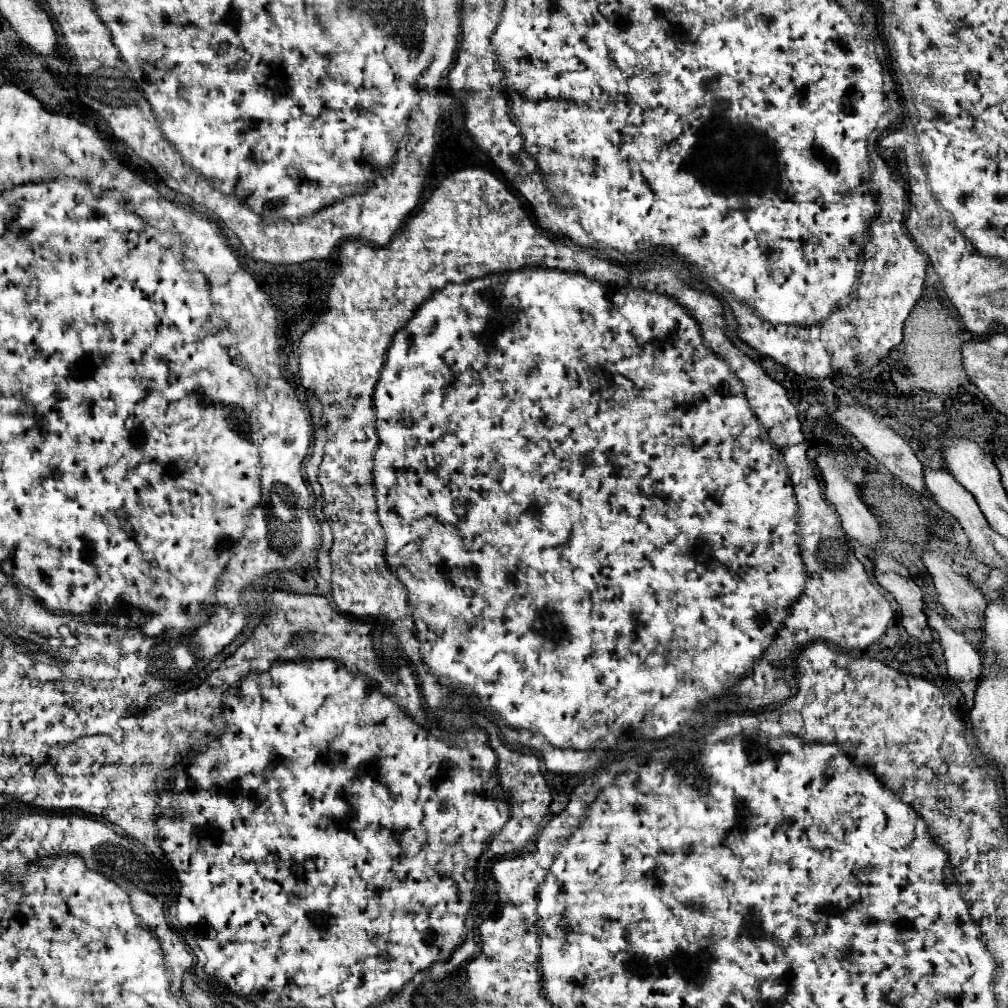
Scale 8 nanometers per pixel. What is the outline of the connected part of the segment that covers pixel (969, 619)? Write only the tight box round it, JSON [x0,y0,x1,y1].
[921,552,987,628]

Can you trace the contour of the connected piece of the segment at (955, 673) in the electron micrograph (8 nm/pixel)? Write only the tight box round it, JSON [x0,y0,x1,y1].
[925,606,981,708]

